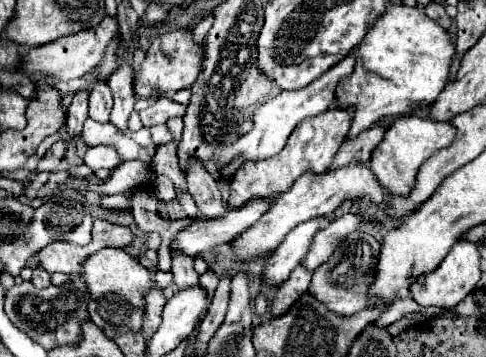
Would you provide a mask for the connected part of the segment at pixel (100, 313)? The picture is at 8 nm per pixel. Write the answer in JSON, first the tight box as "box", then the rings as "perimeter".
{"box":[83,248,155,338],"perimeter":[[[103,248],[87,258],[83,264],[83,276],[91,294],[89,318],[95,322],[109,338],[127,332],[139,332],[143,324],[143,296],[155,286],[151,270],[145,268],[137,258],[129,256],[123,248]]]}

